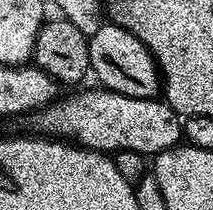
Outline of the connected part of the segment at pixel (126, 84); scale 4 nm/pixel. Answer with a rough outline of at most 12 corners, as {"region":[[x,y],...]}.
{"region":[[112,22],[92,29],[96,83],[154,98],[161,74],[147,46]]}

